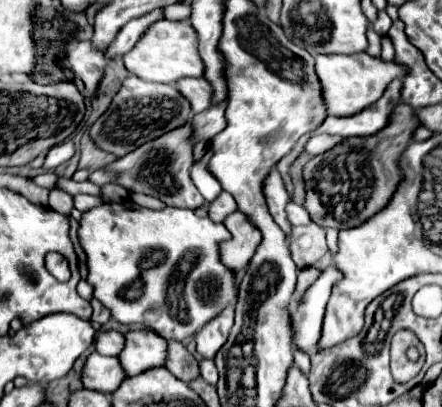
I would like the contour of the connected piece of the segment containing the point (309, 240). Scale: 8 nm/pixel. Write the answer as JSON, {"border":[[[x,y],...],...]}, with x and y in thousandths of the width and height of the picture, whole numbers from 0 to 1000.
{"border":[[[715,548],[692,558],[665,558],[656,582],[656,622],[674,661],[692,661],[719,636],[733,631],[738,607],[738,568]]]}

